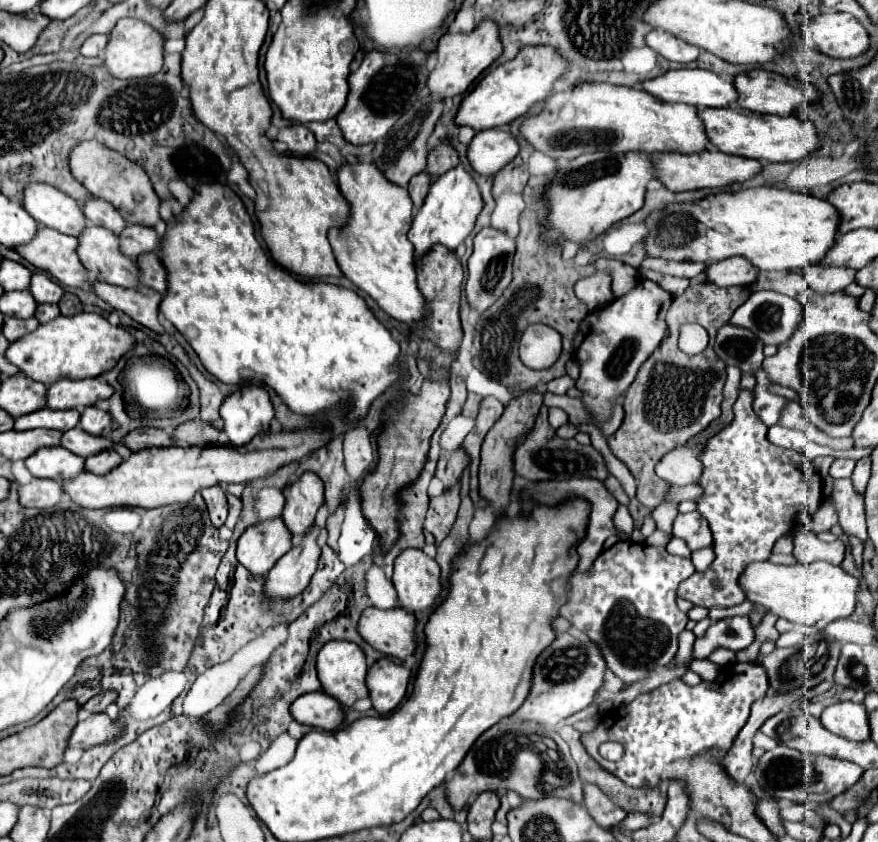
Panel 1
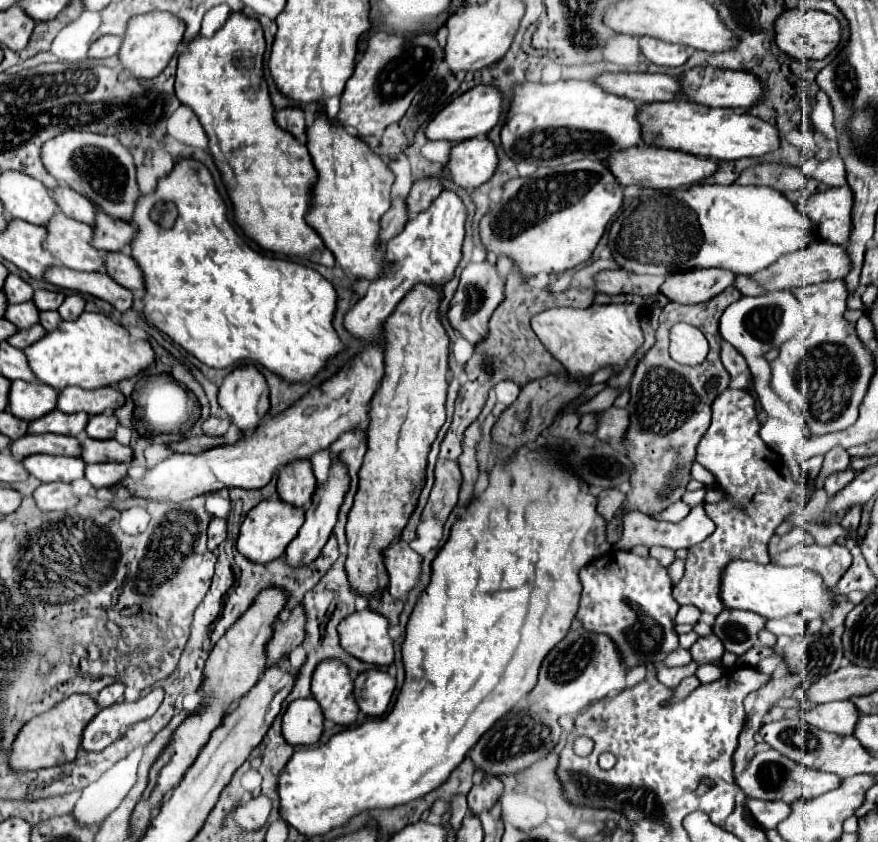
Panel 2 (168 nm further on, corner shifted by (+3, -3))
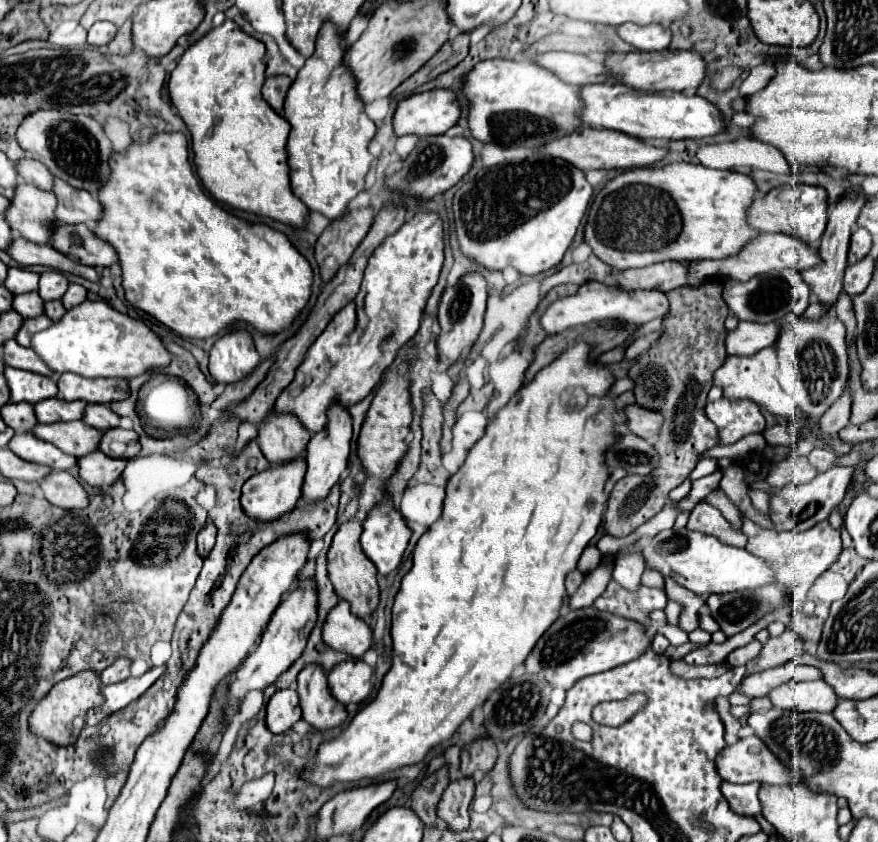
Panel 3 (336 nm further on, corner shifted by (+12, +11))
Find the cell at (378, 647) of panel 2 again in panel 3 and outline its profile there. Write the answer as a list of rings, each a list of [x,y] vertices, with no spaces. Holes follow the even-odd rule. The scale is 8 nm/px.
[[[340,600],[336,608],[330,610],[322,628],[322,636],[330,648],[356,658],[364,656],[372,648],[370,624],[364,618],[352,614],[350,604],[344,600]]]

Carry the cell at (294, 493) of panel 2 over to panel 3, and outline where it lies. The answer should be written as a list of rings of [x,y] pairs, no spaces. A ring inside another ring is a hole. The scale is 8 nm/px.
[[[272,416],[260,426],[258,446],[270,464],[280,466],[304,456],[310,436],[292,416]]]

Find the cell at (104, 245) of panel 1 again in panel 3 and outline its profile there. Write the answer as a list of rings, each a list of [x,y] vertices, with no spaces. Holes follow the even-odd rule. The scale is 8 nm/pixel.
[[[20,184],[20,188],[16,188],[16,200],[12,208],[8,208],[12,230],[34,244],[48,244],[56,224],[56,202],[52,192],[40,192],[40,188],[32,184]]]

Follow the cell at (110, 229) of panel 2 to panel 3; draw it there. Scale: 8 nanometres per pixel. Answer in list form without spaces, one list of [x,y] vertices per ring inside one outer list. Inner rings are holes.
[[[58,178],[54,194],[58,198],[58,208],[56,208],[58,224],[86,224],[94,228],[100,222],[104,206],[90,192],[72,188],[70,184]]]

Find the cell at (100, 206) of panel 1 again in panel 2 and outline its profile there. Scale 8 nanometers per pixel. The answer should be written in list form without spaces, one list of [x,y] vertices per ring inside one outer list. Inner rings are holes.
[[[61,184],[61,186],[55,186],[53,188],[53,196],[55,196],[55,202],[59,206],[59,210],[69,216],[69,218],[75,218],[79,222],[85,222],[85,224],[93,224],[93,218],[95,218],[95,212],[97,208],[81,194],[77,194],[75,190],[71,190],[69,186]]]

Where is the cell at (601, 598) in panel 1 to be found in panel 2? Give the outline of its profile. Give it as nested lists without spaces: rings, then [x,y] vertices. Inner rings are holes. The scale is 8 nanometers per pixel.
[[[615,552],[597,558],[589,566],[581,570],[581,584],[583,594],[579,602],[577,618],[583,622],[585,630],[607,634],[617,644],[627,668],[633,668],[637,664],[661,664],[663,658],[679,648],[679,636],[675,632],[675,614],[679,610],[679,604],[673,600],[673,584],[667,576],[667,568],[659,566],[655,558],[639,558],[633,552]]]

